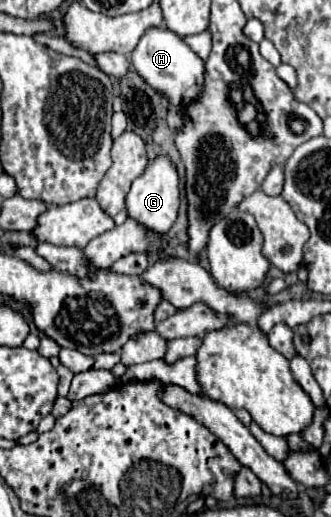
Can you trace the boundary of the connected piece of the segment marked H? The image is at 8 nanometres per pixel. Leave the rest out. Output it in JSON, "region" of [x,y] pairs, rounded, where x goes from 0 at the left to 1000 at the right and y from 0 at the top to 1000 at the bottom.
{"region":[[[505,54],[444,58],[426,81],[414,85],[414,93],[396,101],[396,124],[450,166],[498,182],[535,205],[565,205],[607,178],[613,143],[619,143],[613,116],[571,97],[571,89],[553,81],[547,70],[511,62]]]}

